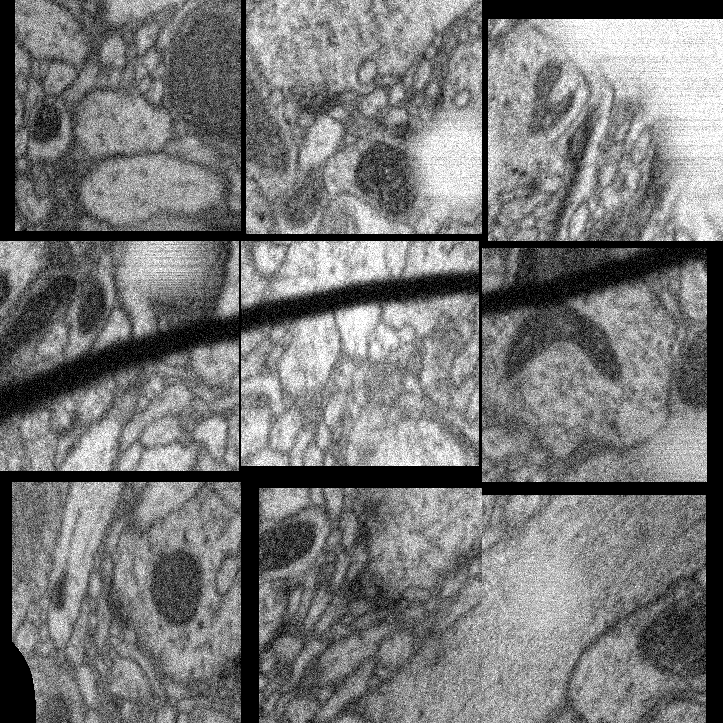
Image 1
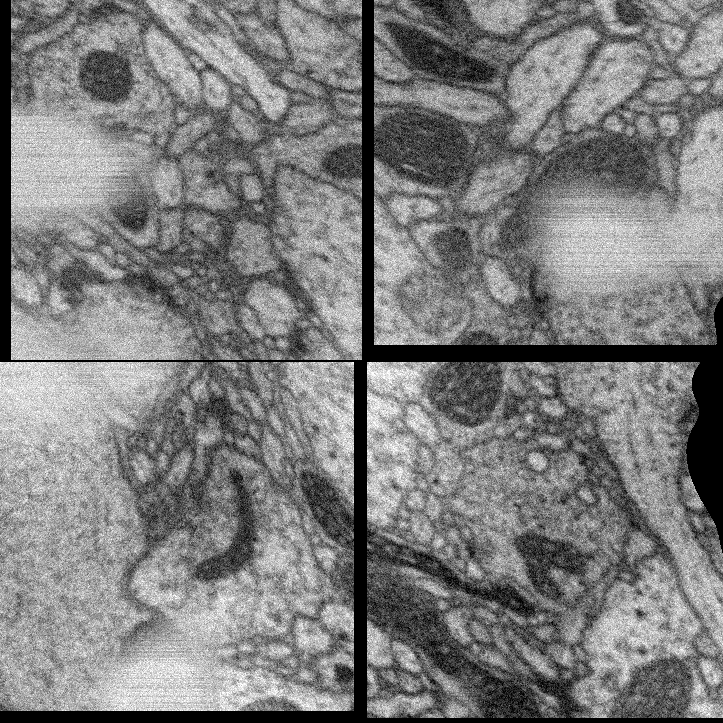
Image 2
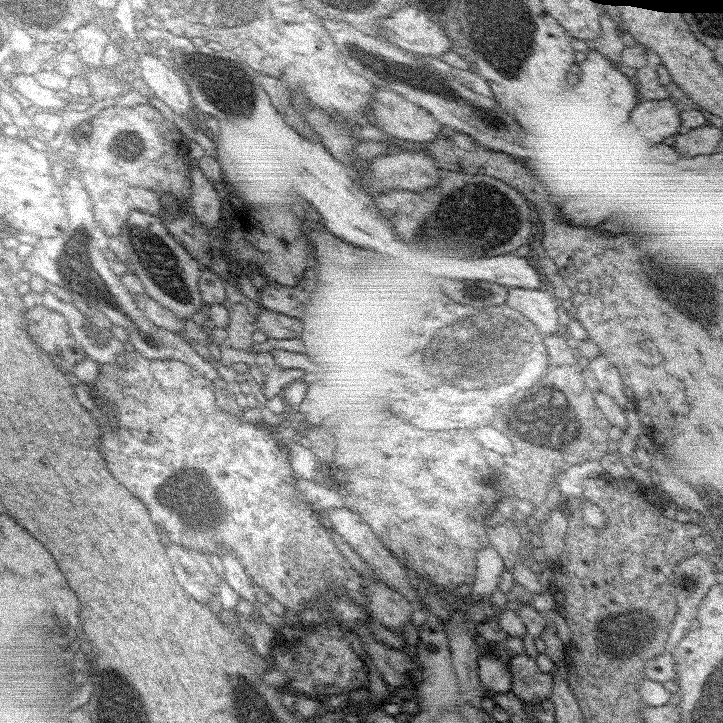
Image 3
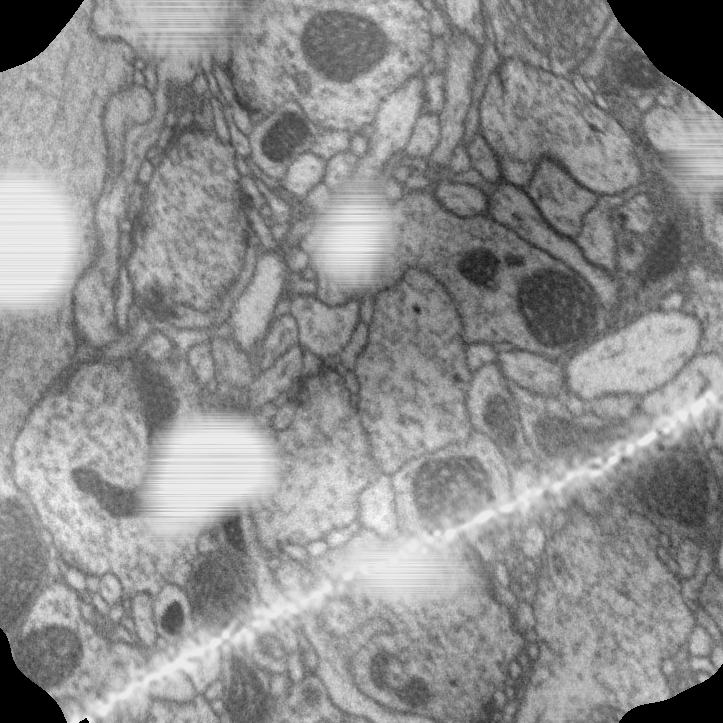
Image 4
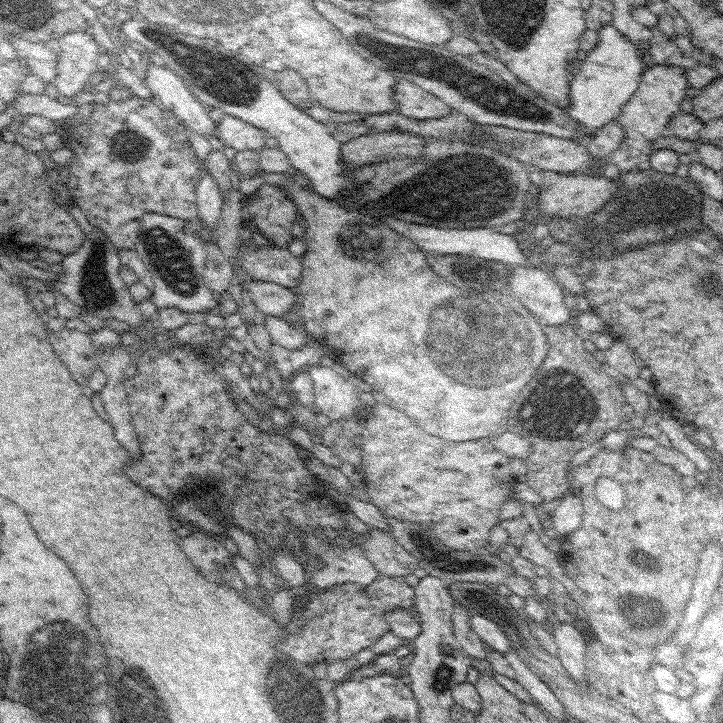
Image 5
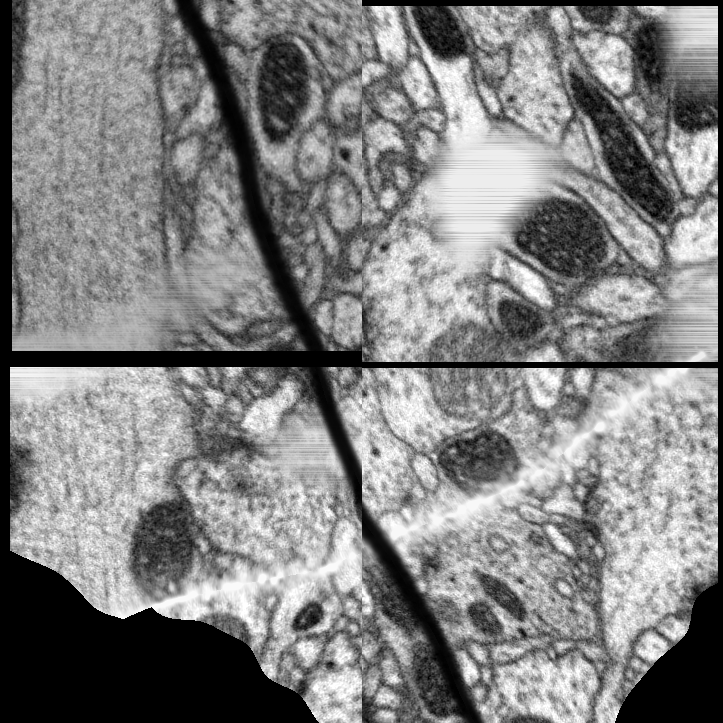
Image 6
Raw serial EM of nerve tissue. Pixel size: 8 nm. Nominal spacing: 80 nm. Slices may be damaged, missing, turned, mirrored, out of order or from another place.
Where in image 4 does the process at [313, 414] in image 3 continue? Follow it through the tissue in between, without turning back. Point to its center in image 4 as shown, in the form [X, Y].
[325, 330]

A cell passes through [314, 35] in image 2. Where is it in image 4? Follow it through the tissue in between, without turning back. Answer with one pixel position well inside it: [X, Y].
[561, 199]

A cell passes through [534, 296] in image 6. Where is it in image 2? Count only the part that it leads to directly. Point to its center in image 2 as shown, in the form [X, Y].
[405, 208]

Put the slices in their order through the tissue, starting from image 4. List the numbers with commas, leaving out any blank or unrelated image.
4, 1, 2, 6, 5, 3

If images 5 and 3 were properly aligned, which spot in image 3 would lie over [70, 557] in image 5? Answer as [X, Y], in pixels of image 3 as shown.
[64, 556]

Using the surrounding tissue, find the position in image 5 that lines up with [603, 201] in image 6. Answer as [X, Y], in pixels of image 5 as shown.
[483, 139]

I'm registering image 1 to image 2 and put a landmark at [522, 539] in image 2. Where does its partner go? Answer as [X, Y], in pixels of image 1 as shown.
[526, 133]

